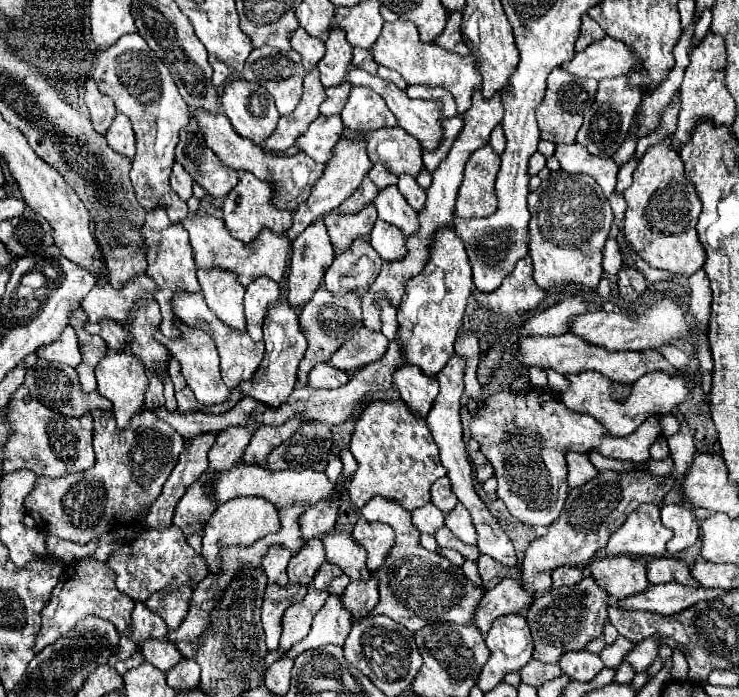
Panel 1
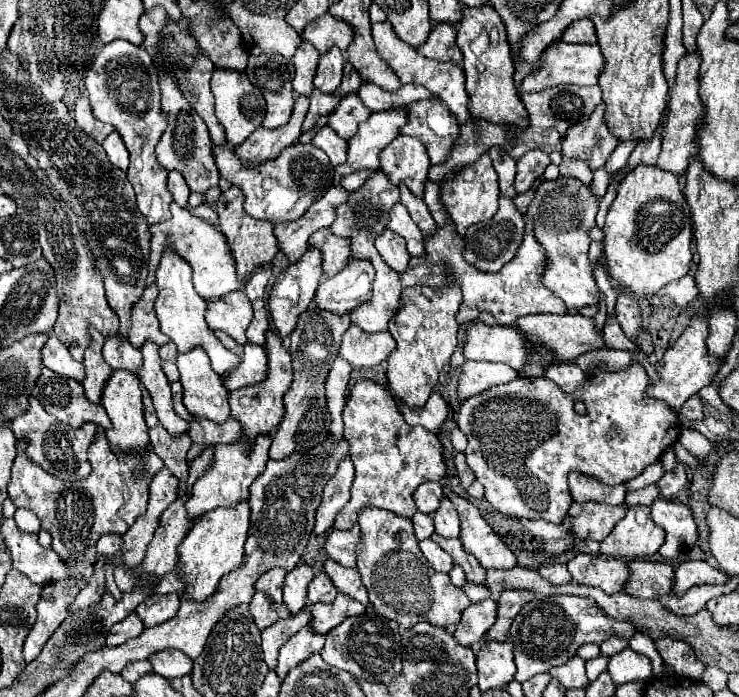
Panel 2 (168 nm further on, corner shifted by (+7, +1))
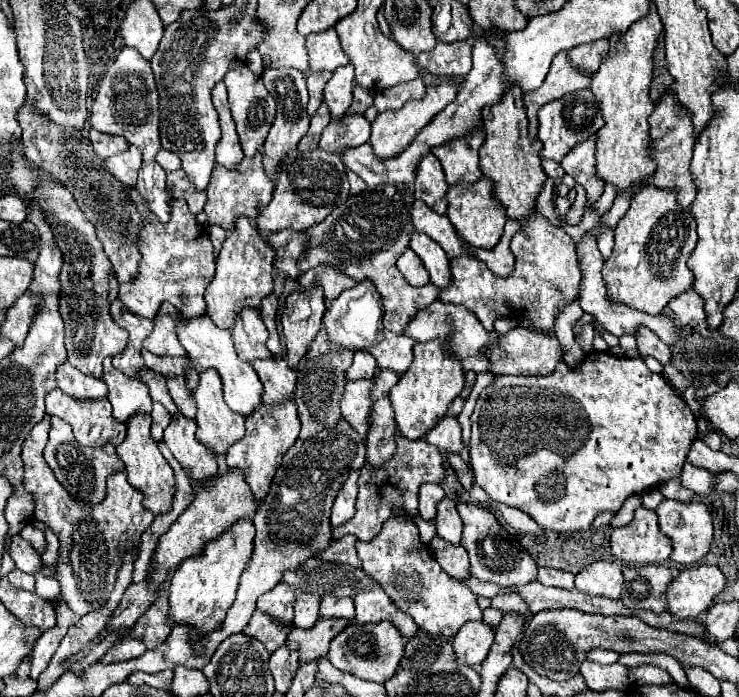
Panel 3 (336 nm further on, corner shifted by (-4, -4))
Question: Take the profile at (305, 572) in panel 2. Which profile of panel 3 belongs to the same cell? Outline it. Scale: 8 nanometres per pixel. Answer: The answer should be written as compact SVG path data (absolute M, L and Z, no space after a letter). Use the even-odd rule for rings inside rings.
M301 593L295 601L295 617L293 623L295 627L303 627L309 629L315 625L315 621L319 619L319 597L315 597L315 593Z

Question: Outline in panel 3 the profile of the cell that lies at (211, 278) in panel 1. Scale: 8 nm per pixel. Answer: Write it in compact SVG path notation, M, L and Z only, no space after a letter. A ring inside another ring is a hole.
M251 307L243 309L235 319L231 335L233 335L237 355L243 361L251 363L255 359L269 359L271 357L269 349L265 347L267 329L265 329L257 309L251 309Z

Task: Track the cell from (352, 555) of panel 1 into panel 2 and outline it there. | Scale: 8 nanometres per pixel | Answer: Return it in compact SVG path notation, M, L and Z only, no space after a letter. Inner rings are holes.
M326 560L324 570L326 570L326 574L330 576L330 580L334 582L334 586L336 586L342 594L346 594L346 596L358 600L360 604L364 604L366 608L370 608L370 600L368 600L368 594L366 594L366 588L364 588L362 580L360 580L358 570L344 568L344 566L336 564L334 560Z

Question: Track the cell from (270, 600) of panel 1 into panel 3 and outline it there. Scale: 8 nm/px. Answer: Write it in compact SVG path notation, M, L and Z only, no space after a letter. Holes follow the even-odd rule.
M259 609L253 613L249 625L245 627L245 633L259 639L265 649L269 653L273 653L279 645L283 645L287 641L287 633L291 633L295 625L287 625L287 629L283 629L283 625L275 625L275 621L271 621L271 617L265 617L265 613L259 613Z

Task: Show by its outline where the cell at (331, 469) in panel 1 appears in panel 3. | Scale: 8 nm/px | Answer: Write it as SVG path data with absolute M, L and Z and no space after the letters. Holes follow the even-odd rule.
M355 353L355 359L351 367L347 369L347 381L357 381L357 379L373 379L375 377L375 359L369 353Z

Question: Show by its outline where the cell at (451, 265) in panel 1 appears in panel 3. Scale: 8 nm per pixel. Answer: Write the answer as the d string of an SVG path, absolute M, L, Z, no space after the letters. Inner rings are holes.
M433 339L427 343L415 343L415 359L411 367L399 377L391 389L391 407L395 411L397 429L407 439L421 439L445 413L449 403L461 393L465 375L459 357L451 357L445 351L445 341Z

